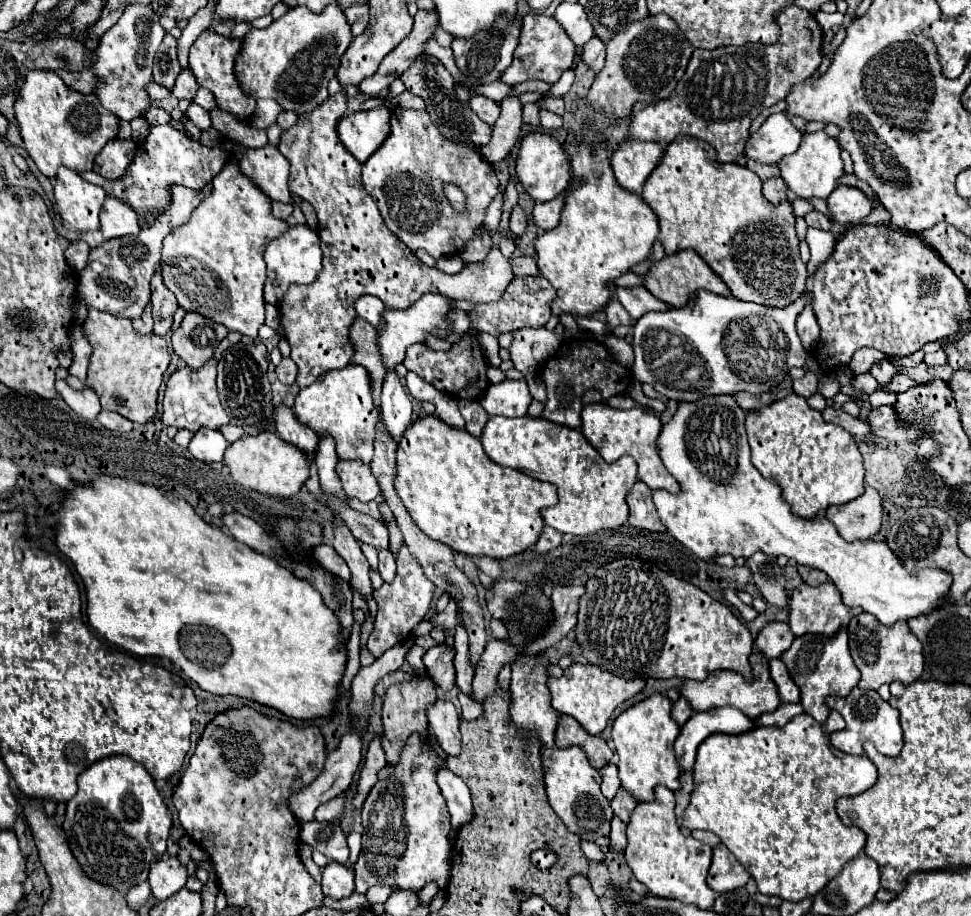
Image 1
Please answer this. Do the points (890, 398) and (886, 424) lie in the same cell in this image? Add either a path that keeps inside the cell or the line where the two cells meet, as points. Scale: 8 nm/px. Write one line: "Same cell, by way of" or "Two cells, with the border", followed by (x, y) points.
Two cells, with the border (872, 408), (874, 409), (874, 407), (882, 407), (882, 405), (889, 405), (890, 407), (892, 407)

